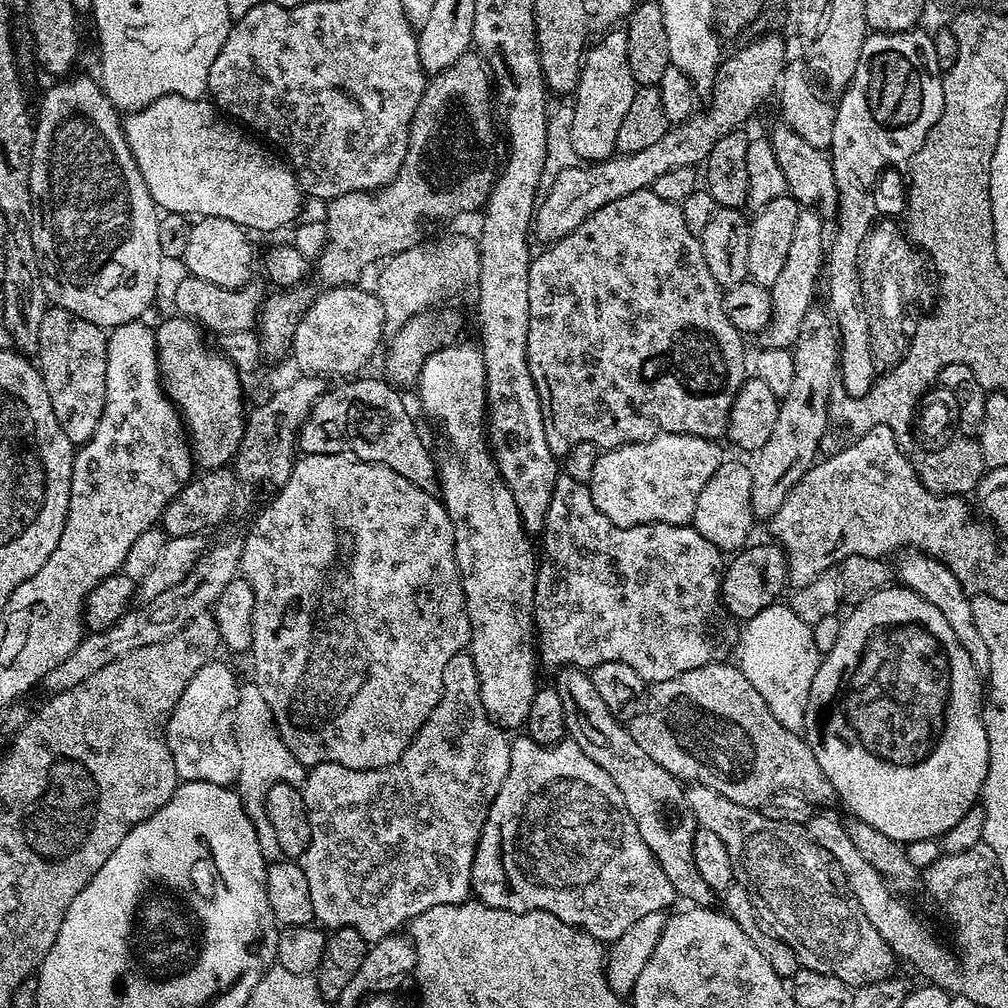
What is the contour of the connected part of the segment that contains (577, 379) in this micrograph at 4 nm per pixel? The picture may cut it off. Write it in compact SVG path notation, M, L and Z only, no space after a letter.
M651 190L628 194L594 210L572 233L549 243L543 250L545 252L537 251L533 255L532 263L528 266L528 365L540 395L546 442L552 453L563 458L570 449L578 446L578 442L594 442L602 450L607 450L670 434L701 436L707 440L719 441L728 431L728 415L732 403L736 401L738 390L746 379L745 337L732 325L730 318L726 318L722 289L714 282L702 254L699 235L692 232L690 226L686 226L686 218L682 218L679 204L666 202Z

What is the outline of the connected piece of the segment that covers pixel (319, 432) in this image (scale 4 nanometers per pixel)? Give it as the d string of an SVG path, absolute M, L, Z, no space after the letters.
M352 378L347 382L340 382L337 388L332 387L325 391L324 395L313 405L312 412L305 418L304 425L300 428L298 448L305 456L310 454L342 454L353 456L356 460L370 462L371 464L384 464L394 474L402 474L406 482L414 482L426 494L439 497L442 492L442 476L436 473L436 464L404 405L404 400L399 391L383 378L377 380L360 380L364 378Z

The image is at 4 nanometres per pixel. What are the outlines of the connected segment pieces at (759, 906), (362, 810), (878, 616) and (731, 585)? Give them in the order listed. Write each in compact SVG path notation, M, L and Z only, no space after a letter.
M693 784L687 789L688 805L694 814L697 825L711 830L713 834L718 834L718 838L722 838L722 843L726 845L726 850L730 854L730 862L732 863L732 875L739 883L746 886L746 890L752 895L752 901L756 907L756 913L760 915L760 922L774 933L782 942L786 942L786 946L790 946L790 950L794 950L794 954L798 958L801 969L809 972L825 972L834 978L838 978L842 983L849 986L859 986L869 984L870 982L878 982L879 980L887 980L893 975L892 968L898 963L898 957L892 951L892 947L886 942L886 938L882 938L882 934L878 934L878 930L874 930L874 926L870 922L870 918L866 918L866 914L862 914L862 910L856 904L855 900L849 898L843 891L842 893L836 889L836 884L832 881L832 876L828 873L828 864L830 868L830 857L827 852L821 850L810 837L808 837L808 829L803 823L791 824L788 820L775 820L774 818L766 818L763 811L755 808L747 808L738 802L730 802L730 798L726 798L722 794L718 794L718 790L710 790L710 786L702 786L701 784Z
M465 650L454 654L450 662L442 670L442 698L438 706L426 718L426 722L418 730L418 734L410 742L408 749L394 762L385 768L370 770L354 770L341 764L313 764L307 769L302 781L302 791L306 802L306 814L310 822L310 842L298 863L306 874L306 883L310 885L310 902L314 902L314 914L325 929L353 928L362 934L362 938L375 942L387 936L399 933L400 928L407 925L418 914L443 904L463 904L469 899L472 890L472 863L476 853L476 843L484 825L484 819L492 800L498 794L502 782L506 778L506 770L510 768L510 750L512 740L509 733L494 723L486 714L486 706L482 706L478 670L472 661L471 651Z
M887 586L866 598L861 604L855 605L849 612L852 613L848 617L846 615L843 617L838 642L834 642L834 650L823 653L818 674L814 674L802 735L808 741L814 758L818 758L822 774L826 774L830 786L834 786L839 803L844 803L852 811L851 815L855 819L874 826L874 830L882 830L886 838L894 838L901 842L937 839L961 821L962 816L971 807L978 804L984 791L990 750L982 715L986 703L986 688L982 683L982 677L978 670L974 670L970 654L962 650L954 630L950 630L950 625L946 623L946 614L942 614L938 606L930 606L926 598L914 594L912 588Z
M776 542L745 546L727 561L720 582L720 598L729 616L743 622L754 618L758 610L777 603L788 584L787 558L785 551Z

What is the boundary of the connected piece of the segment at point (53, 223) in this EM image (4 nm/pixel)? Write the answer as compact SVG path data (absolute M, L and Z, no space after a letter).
M69 75L67 78L60 78L56 84L40 100L40 109L34 112L34 131L32 133L32 161L30 162L30 190L34 208L38 215L34 220L32 237L37 253L45 261L52 263L52 268L56 271L56 276L60 279L60 296L63 307L68 308L78 318L86 318L89 326L96 324L103 330L111 330L122 326L131 320L141 319L145 314L144 307L156 296L156 283L160 280L160 264L165 263L162 250L158 250L158 222L160 216L156 203L152 200L150 190L134 162L134 154L124 137L124 126L121 113L115 104L109 100L103 88L95 79L88 76Z

